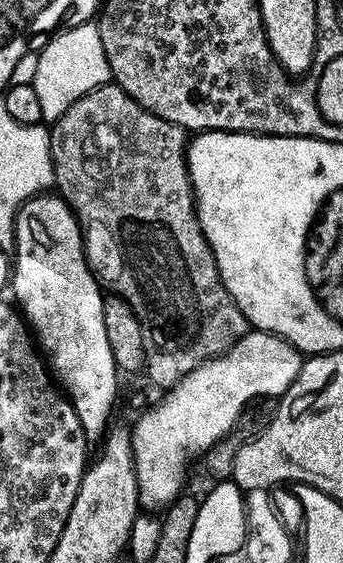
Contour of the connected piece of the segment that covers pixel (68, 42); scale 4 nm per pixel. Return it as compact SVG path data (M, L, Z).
M93 21L82 22L70 30L63 30L50 39L48 45L41 47L36 64L36 76L33 86L40 100L42 122L52 124L80 96L92 92L98 86L111 81L108 60L104 56L104 44L100 44L100 32Z

